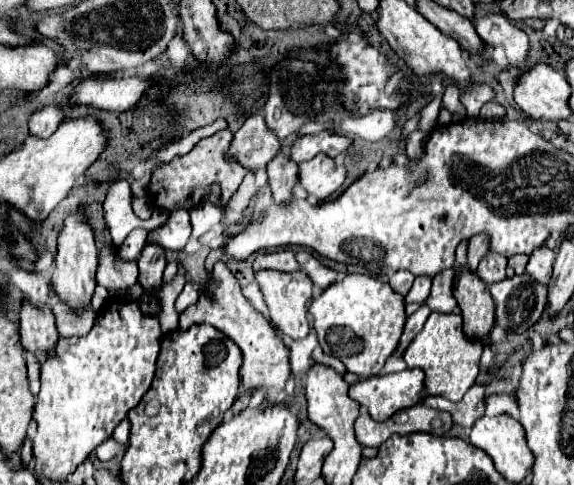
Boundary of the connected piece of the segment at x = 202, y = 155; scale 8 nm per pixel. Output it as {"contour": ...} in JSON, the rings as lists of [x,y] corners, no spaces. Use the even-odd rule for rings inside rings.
{"contour":[[[228,129],[218,131],[216,137],[206,137],[202,139],[188,155],[176,157],[172,163],[162,165],[154,171],[150,187],[148,187],[148,197],[154,205],[166,209],[166,211],[174,211],[174,209],[192,209],[194,205],[200,203],[200,197],[204,197],[208,193],[208,187],[212,183],[220,183],[222,187],[222,199],[230,199],[236,189],[240,187],[244,175],[248,173],[248,169],[244,169],[238,163],[230,163],[224,159],[224,151],[230,147],[232,141],[232,133]]]}

